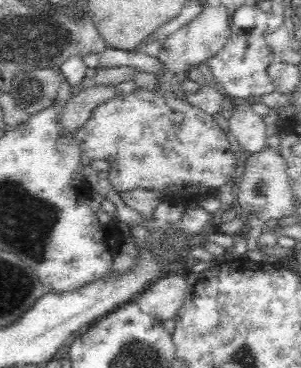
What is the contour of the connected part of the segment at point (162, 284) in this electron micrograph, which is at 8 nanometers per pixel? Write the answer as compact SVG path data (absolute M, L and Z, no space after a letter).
M163 275L136 293L131 302L139 304L143 311L163 322L174 318L186 302L187 293L185 276Z

